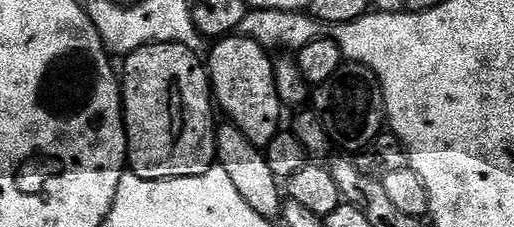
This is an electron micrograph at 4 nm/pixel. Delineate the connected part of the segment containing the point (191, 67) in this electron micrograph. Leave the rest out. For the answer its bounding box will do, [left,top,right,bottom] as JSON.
[122,44,217,180]

